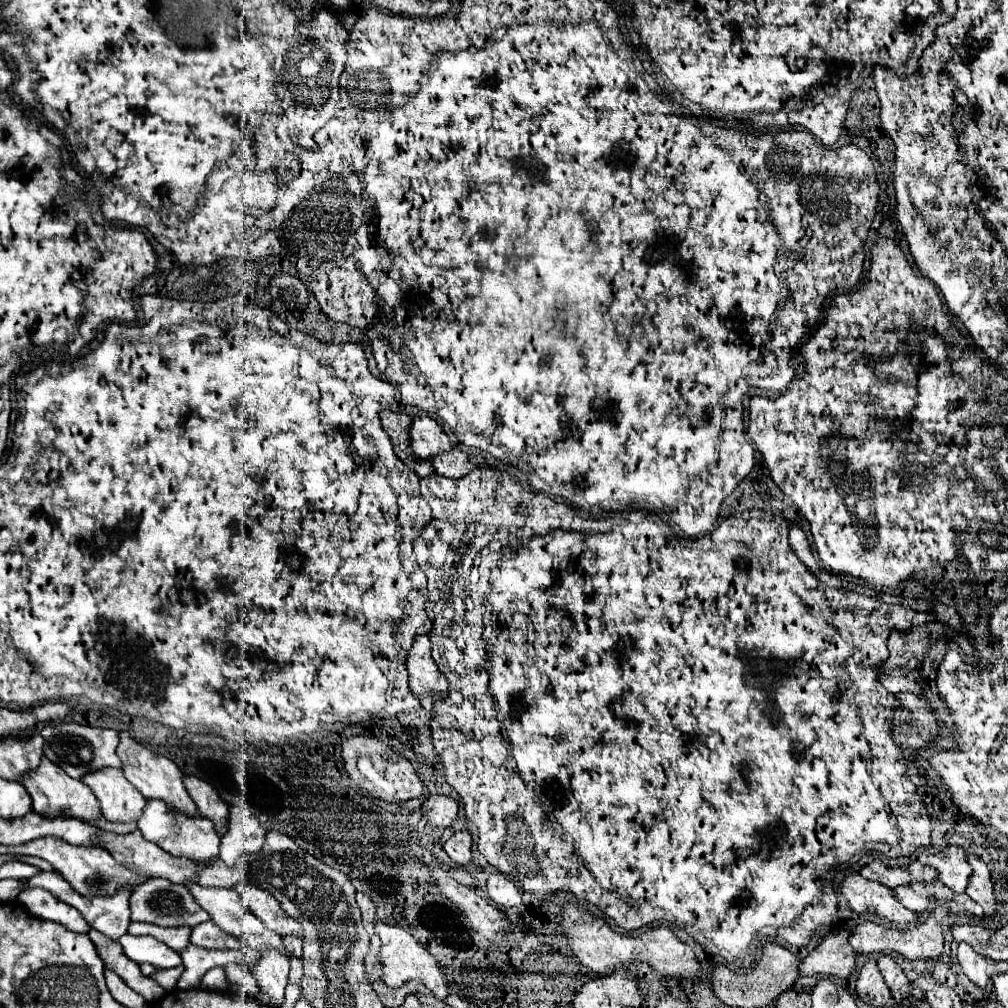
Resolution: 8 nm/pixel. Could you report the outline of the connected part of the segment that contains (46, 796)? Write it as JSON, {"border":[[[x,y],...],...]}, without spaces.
{"border":[[[43,757],[41,765],[37,769],[33,769],[33,773],[29,773],[29,777],[25,777],[23,787],[29,791],[29,795],[33,799],[33,811],[35,813],[53,815],[53,813],[59,813],[63,809],[71,817],[81,817],[81,819],[91,821],[93,825],[97,825],[101,829],[107,829],[107,831],[113,831],[113,833],[131,833],[131,831],[137,829],[135,821],[131,821],[131,823],[111,823],[111,821],[103,819],[101,811],[99,811],[99,803],[97,803],[95,795],[91,793],[91,789],[81,779],[69,777],[61,767],[53,765],[47,757]]]}

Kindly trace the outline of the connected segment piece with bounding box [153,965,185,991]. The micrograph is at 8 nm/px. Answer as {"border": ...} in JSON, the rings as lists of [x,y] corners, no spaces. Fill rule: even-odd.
{"border":[[[179,965],[177,969],[165,969],[165,971],[159,971],[153,975],[153,979],[165,989],[165,991],[173,991],[175,985],[177,985],[177,979],[181,977],[181,973],[185,971],[183,965]]]}

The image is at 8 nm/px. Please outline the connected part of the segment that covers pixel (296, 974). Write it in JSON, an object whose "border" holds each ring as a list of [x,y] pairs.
{"border":[[[291,955],[291,957],[289,957],[289,961],[291,961],[289,981],[291,981],[291,983],[299,983],[299,981],[303,979],[303,963],[301,963],[301,959],[299,959],[299,957],[295,957],[295,955]]]}

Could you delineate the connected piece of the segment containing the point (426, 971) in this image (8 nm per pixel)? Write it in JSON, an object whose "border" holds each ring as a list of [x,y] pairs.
{"border":[[[383,921],[375,923],[375,933],[381,937],[381,961],[383,961],[383,977],[385,977],[385,985],[389,987],[401,987],[407,981],[421,981],[423,985],[427,985],[433,995],[437,999],[445,999],[449,995],[449,987],[445,983],[445,975],[439,969],[439,963],[435,961],[435,957],[405,929],[397,927],[397,925],[387,925]]]}

